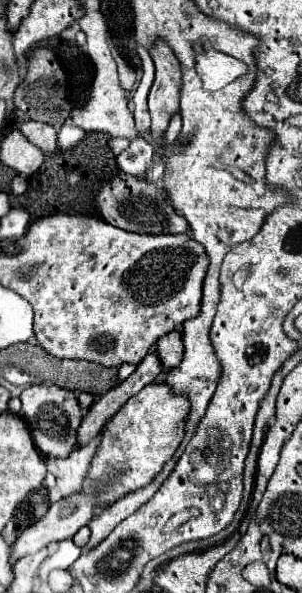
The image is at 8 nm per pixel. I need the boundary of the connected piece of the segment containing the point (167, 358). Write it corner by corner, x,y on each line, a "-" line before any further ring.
176,329
176,331
170,331
168,335
164,335
158,343
156,343
156,351
162,359
162,365
164,365
164,371
166,369
172,369
172,367
178,367
178,363
182,361
182,355
184,355
184,347
182,347
182,331

